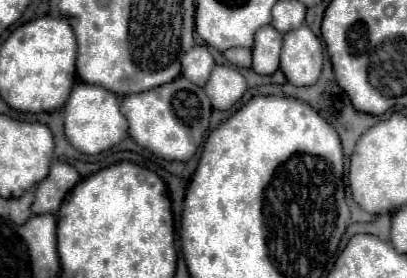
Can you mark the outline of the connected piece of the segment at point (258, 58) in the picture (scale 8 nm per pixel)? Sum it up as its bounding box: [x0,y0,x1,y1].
[253,25,283,75]

